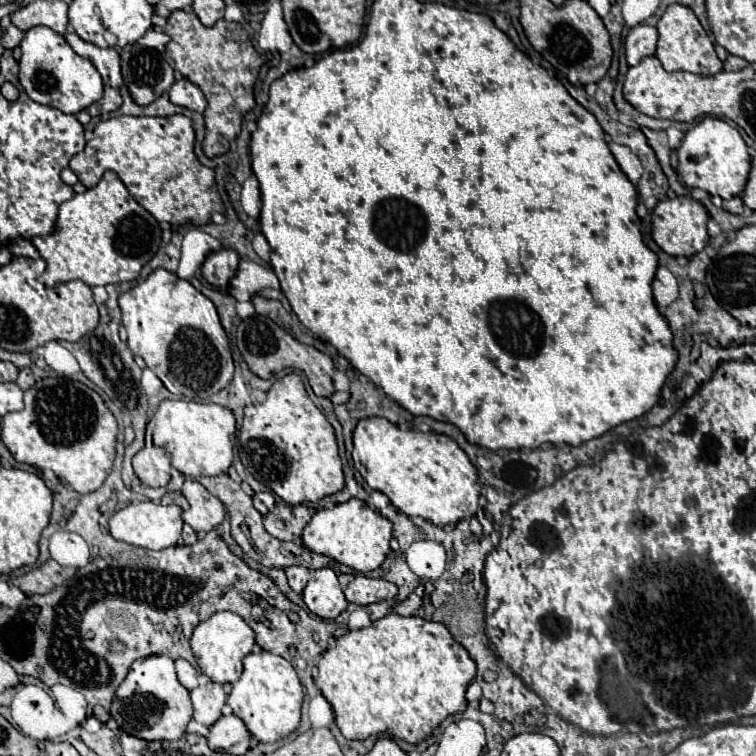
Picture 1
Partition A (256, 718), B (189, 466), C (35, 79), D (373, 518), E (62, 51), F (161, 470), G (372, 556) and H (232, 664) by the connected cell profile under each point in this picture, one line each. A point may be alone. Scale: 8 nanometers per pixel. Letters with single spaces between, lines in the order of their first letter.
A
B
C E
D G
F
H

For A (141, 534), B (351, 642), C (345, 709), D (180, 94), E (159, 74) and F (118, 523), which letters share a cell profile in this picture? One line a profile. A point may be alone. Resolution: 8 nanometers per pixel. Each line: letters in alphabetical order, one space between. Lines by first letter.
A F
B C
D
E

